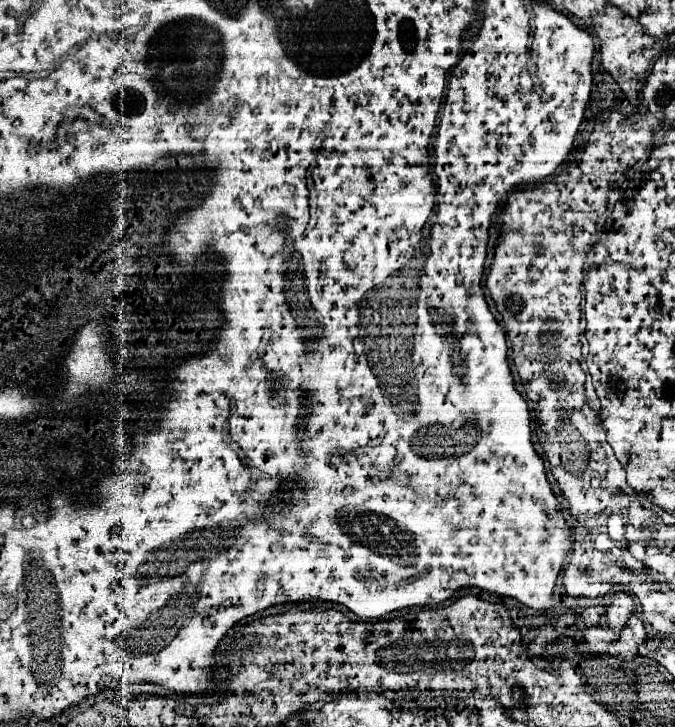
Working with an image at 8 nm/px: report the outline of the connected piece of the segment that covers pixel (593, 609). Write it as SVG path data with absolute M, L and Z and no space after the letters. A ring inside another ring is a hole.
M590 606L590 608L586 608L586 610L582 612L582 620L584 620L586 626L596 626L596 624L598 624L598 618L600 618L604 612L606 612L604 606Z

